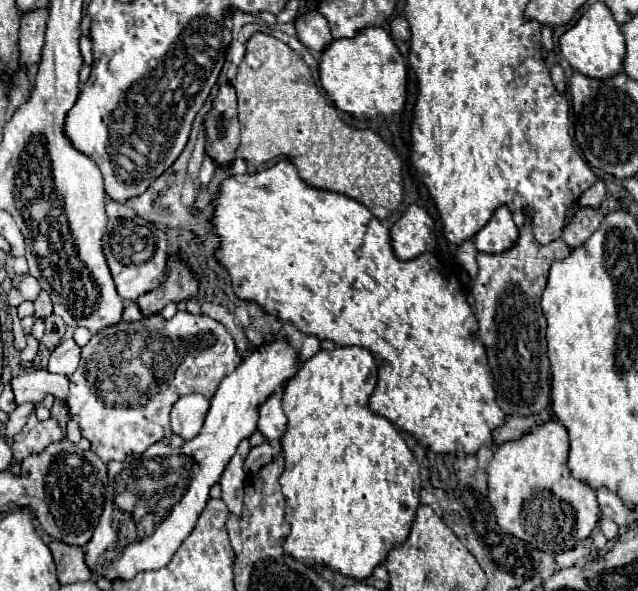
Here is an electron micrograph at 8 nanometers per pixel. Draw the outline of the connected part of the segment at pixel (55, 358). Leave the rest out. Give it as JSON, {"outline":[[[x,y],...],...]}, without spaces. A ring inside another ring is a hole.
{"outline":[[[67,335],[51,353],[49,363],[47,363],[47,371],[49,373],[59,373],[59,375],[71,375],[77,365],[79,365],[79,345],[73,341],[71,335]]]}

